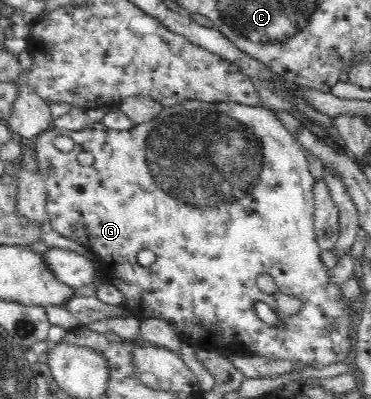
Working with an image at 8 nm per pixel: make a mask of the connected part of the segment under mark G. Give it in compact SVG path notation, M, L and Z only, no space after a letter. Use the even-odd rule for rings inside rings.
M187 101L183 104L165 107L153 120L136 124L127 130L115 130L107 127L103 121L88 123L81 130L67 130L57 127L48 128L35 136L35 152L39 169L46 174L49 199L46 205L46 214L52 228L63 237L69 238L86 246L95 253L101 261L101 270L107 278L121 292L123 292L123 307L129 308L131 313L147 318L163 318L175 330L182 342L193 346L195 349L203 347L213 349L224 354L227 349L241 349L267 357L289 359L302 362L315 368L324 368L335 362L346 362L351 349L350 325L353 324L354 312L340 299L338 286L328 283L327 267L323 264L316 241L314 226L314 187L315 178L309 171L306 150L296 141L296 138L283 126L283 123L269 110L260 106L245 106L235 102L199 102ZM58 135L69 136L75 142L70 152L62 152L53 145L53 140ZM81 152L90 152L94 156L91 165L81 165L77 156ZM142 250L150 250L155 254L155 262L151 266L141 266L137 255ZM269 274L278 290L285 294L293 294L303 301L301 312L288 316L277 309L273 294L263 293L257 287L257 276ZM265 302L277 314L277 320L285 322L285 328L268 326L260 320L255 312L255 304ZM331 323L339 327L331 332Z

